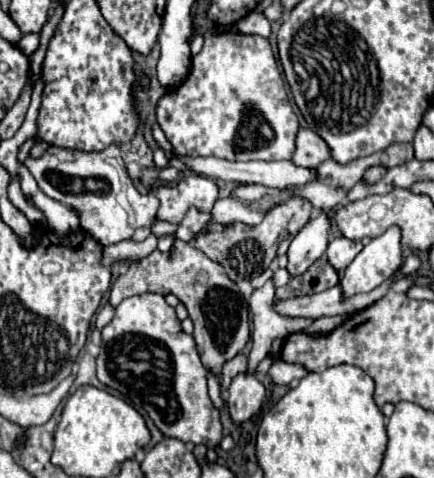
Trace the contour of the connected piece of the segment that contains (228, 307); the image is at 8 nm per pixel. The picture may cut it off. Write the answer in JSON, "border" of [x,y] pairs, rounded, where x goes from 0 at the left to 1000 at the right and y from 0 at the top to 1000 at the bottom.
{"border":[[[403,498],[399,527],[353,523],[343,536],[306,548],[297,565],[260,594],[251,636],[270,640],[279,628],[329,611],[366,611],[376,619],[394,611],[431,640],[431,653],[449,678],[449,715],[463,757],[491,787],[505,791],[514,762],[560,736],[574,711],[569,632],[546,594],[532,590],[514,569],[514,561],[505,561],[505,552],[491,544],[477,544],[477,536],[468,536],[468,527],[459,527],[435,506]]]}

